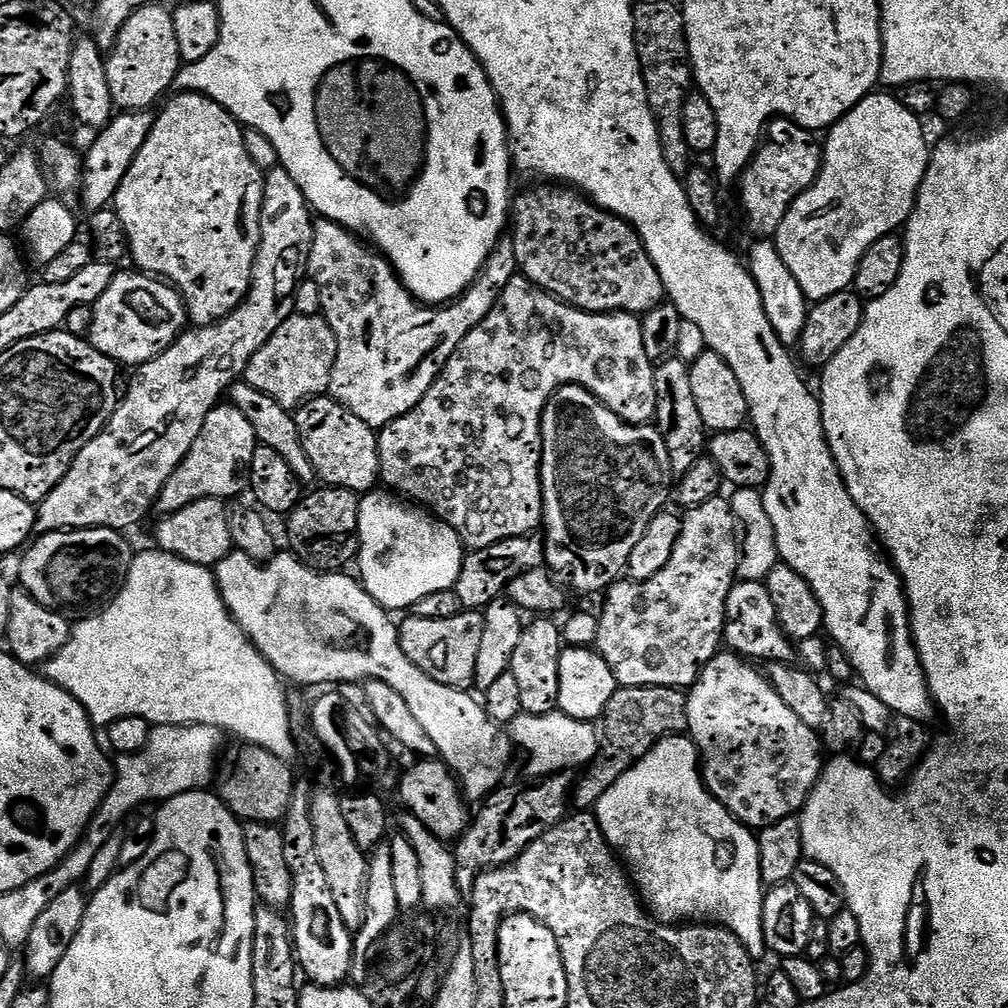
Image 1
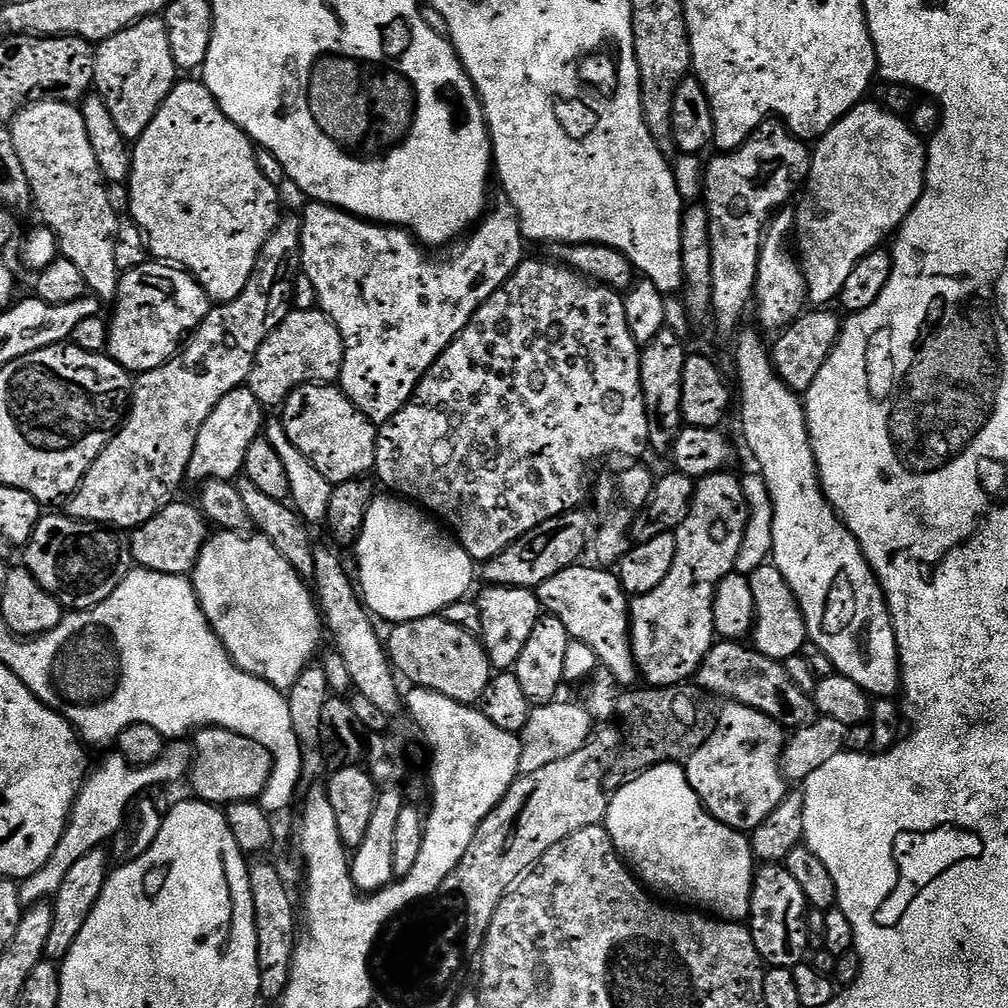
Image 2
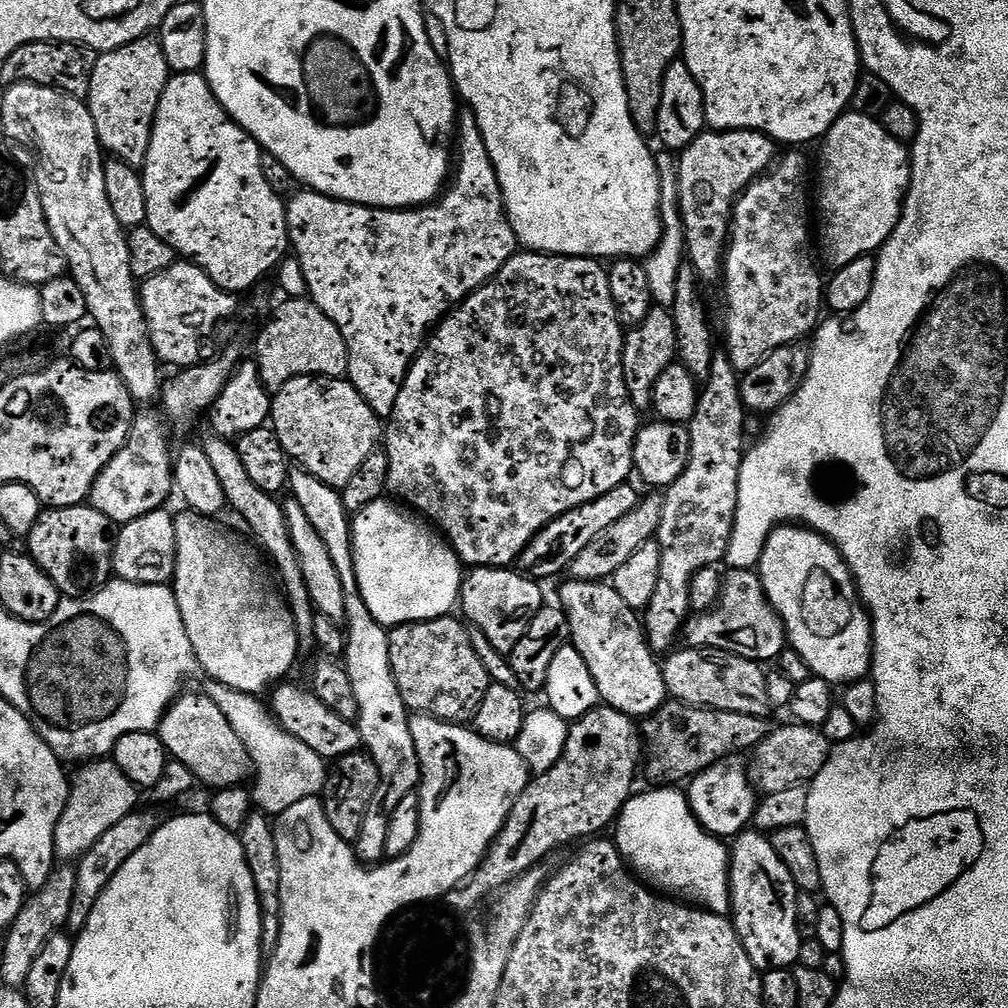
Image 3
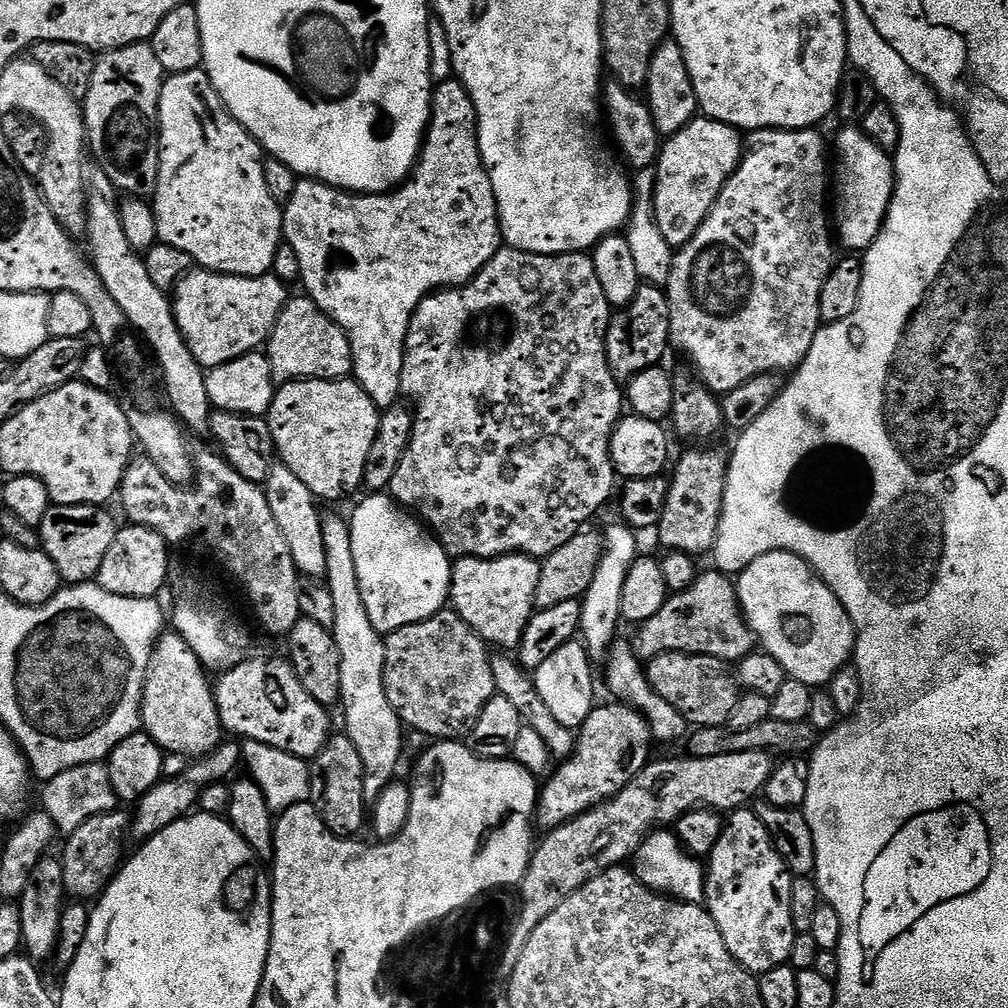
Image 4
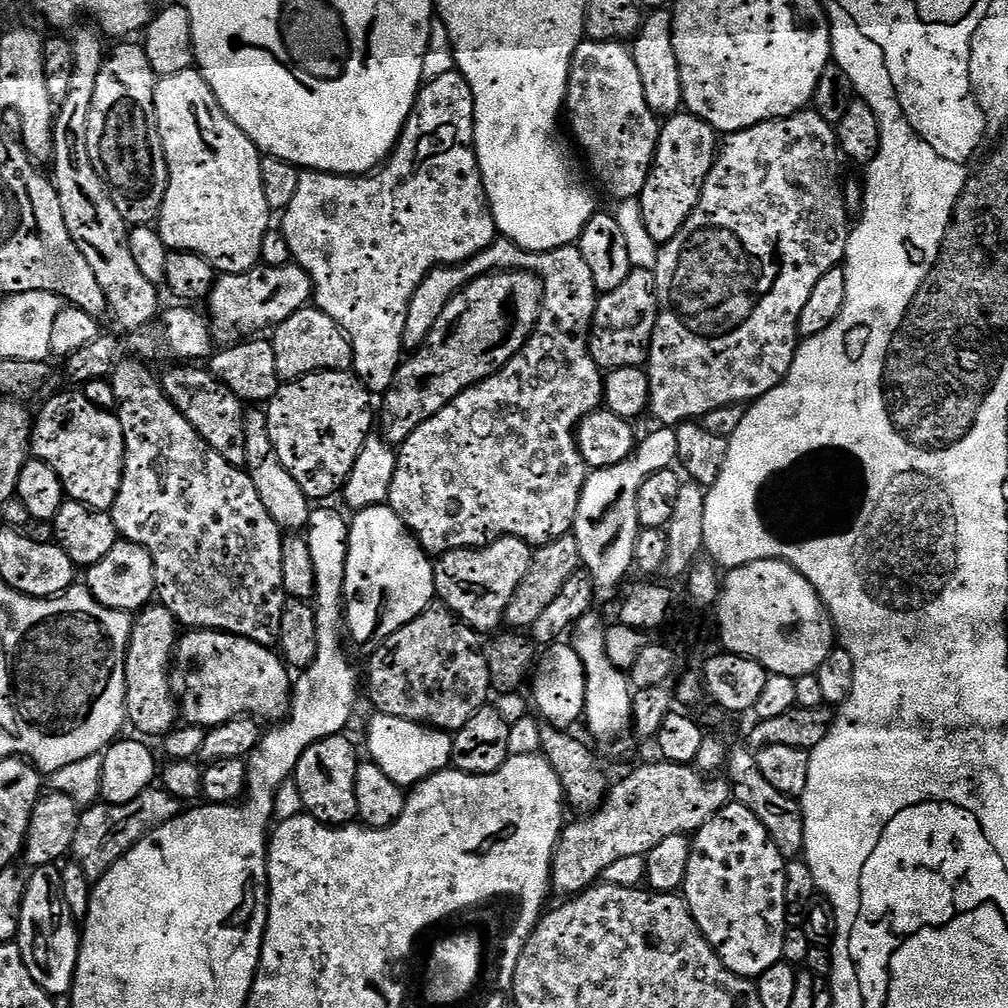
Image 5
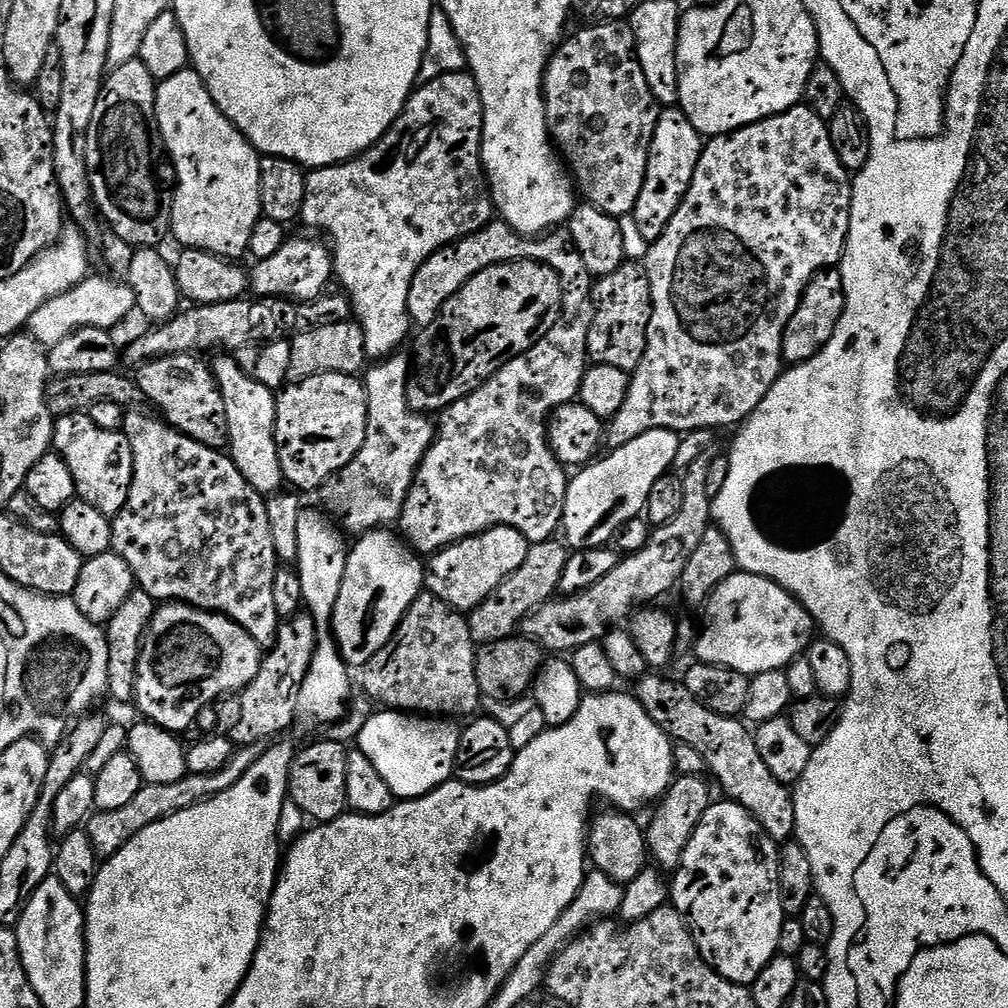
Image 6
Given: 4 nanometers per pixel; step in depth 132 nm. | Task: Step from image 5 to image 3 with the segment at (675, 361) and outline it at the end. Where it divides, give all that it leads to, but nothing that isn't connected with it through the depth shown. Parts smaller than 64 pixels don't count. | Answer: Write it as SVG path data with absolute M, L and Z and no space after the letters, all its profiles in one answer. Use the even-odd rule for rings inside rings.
M788 150L788 152L779 157L776 163L760 177L740 196L736 201L736 209L732 212L732 226L728 237L728 247L724 253L724 271L722 288L724 292L724 344L723 347L728 353L730 362L736 367L737 372L743 374L754 370L762 358L766 358L774 350L778 350L787 344L801 343L805 338L811 337L815 333L818 325L821 323L820 308L826 304L826 280L820 277L820 272L816 269L816 260L812 257L812 244L814 248L814 228L808 225L808 160L803 156L803 151Z

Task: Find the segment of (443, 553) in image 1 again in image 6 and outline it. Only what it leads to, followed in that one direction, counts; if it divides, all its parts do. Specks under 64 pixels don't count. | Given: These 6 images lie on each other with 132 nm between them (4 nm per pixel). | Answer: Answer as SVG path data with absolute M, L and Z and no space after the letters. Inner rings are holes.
M366 532L355 541L356 545L351 545L348 553L342 590L338 590L338 606L334 606L332 615L332 634L344 656L344 663L349 666L368 664L370 658L386 646L409 606L425 587L425 565L421 557L393 532Z

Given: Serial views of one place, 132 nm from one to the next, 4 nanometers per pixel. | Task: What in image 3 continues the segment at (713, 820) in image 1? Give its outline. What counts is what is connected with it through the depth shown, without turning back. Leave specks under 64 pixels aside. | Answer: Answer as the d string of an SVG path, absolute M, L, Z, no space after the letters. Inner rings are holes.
M672 786L653 789L653 792L644 792L641 796L633 795L620 809L614 824L614 843L621 856L641 877L648 876L649 885L657 884L652 886L665 888L660 890L675 894L703 911L728 916L732 910L732 881L728 879L729 845L721 837L711 836L697 822L683 791Z

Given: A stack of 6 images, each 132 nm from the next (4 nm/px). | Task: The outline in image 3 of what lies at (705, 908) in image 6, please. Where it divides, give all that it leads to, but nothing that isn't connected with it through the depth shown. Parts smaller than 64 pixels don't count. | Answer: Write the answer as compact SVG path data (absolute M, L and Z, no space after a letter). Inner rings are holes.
M745 830L731 841L728 879L732 881L730 919L746 954L750 954L750 962L754 962L761 973L775 968L791 969L799 958L801 943L798 930L800 892L765 833Z

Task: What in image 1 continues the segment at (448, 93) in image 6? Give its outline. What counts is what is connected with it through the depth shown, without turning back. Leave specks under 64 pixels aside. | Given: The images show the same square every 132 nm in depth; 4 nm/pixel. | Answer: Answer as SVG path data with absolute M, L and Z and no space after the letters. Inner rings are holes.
M317 219L314 223L314 242L310 246L310 262L307 279L318 286L318 294L322 294L320 311L325 322L334 330L334 338L338 342L338 354L334 362L334 370L330 374L330 386L327 395L337 400L342 407L350 410L354 418L362 418L366 426L379 430L390 422L402 418L434 386L440 371L450 362L454 350L460 348L462 338L474 330L494 310L502 290L518 274L516 255L511 239L501 239L490 258L484 263L484 269L476 277L476 281L455 300L443 306L429 306L420 303L409 288L400 281L388 259L375 247L369 246L355 232L343 228L338 222Z

